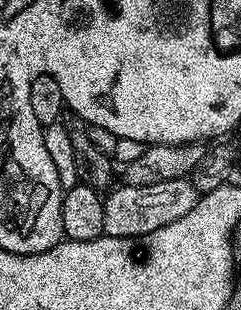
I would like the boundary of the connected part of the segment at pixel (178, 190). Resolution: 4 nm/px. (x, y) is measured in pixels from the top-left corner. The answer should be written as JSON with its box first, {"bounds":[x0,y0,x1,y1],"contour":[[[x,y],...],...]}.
{"bounds":[103,178,199,238],"contour":[[[188,178],[172,179],[149,186],[128,186],[125,183],[117,185],[103,199],[105,206],[103,235],[132,238],[147,236],[188,214],[195,208],[199,195]]]}

